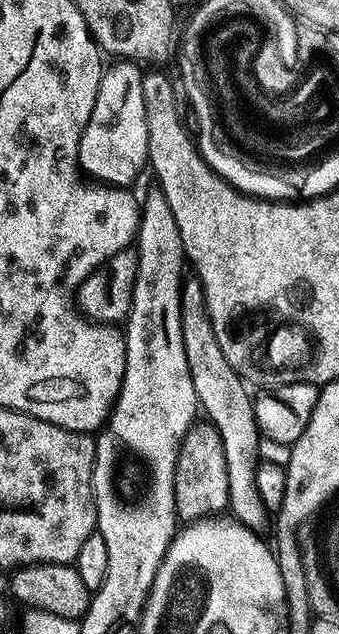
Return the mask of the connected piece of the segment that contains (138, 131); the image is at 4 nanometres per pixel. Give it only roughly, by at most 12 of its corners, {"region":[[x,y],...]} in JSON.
{"region":[[136,62],[104,73],[80,167],[128,186],[148,164]]}

